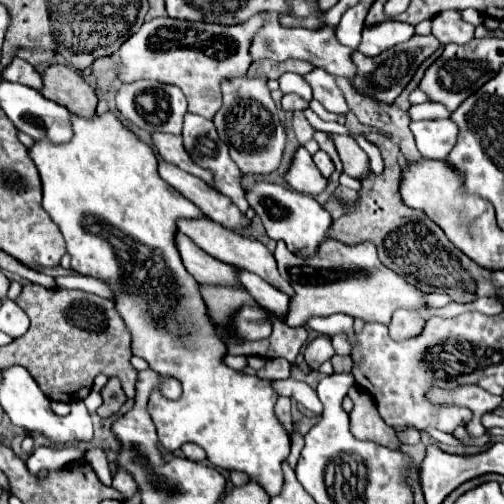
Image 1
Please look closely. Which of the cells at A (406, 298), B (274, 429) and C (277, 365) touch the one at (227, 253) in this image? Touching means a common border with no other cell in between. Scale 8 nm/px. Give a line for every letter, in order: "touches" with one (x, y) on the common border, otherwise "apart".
A: touches (283, 276)
B: touches (186, 218)
C: apart

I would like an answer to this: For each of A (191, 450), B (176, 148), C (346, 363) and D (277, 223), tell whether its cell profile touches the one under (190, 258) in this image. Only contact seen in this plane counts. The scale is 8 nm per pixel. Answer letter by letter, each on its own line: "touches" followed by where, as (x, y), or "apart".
A: apart
B: apart
C: apart
D: apart

